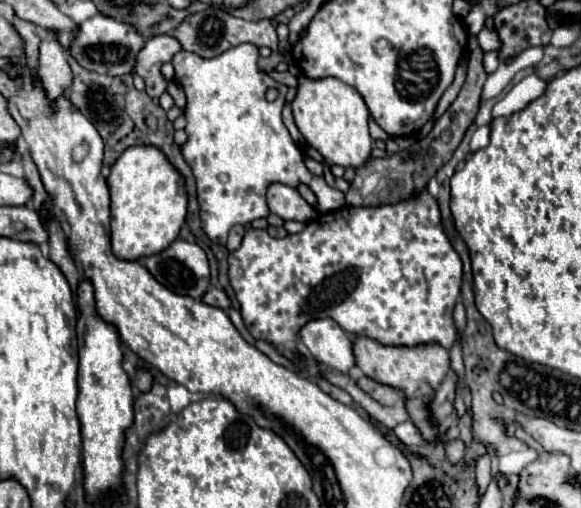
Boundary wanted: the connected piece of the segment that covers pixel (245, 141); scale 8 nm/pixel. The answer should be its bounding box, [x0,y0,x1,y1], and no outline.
[172,43,346,245]

